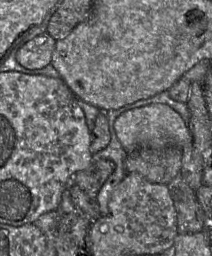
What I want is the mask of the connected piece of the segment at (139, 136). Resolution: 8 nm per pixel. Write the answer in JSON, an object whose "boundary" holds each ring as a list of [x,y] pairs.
{"boundary":[[[151,104],[129,110],[115,120],[114,129],[127,153],[138,148],[161,149],[170,146],[183,150],[191,142],[188,123],[178,112],[166,104]]]}

